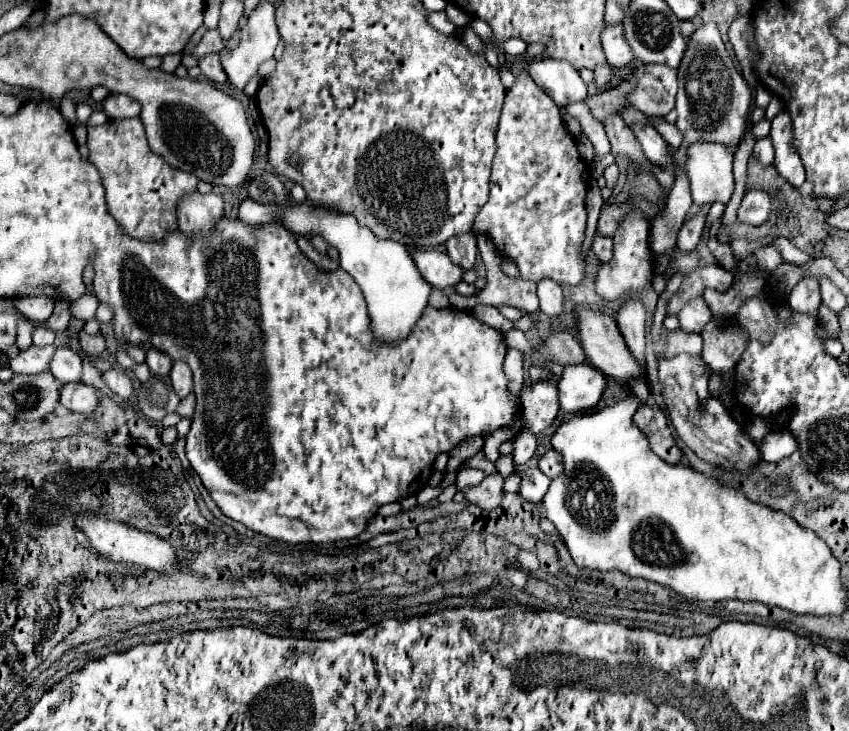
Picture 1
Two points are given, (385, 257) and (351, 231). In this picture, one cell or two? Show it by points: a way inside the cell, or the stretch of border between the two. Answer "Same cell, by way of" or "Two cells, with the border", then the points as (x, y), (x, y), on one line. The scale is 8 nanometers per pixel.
Same cell, by way of (364, 253)

